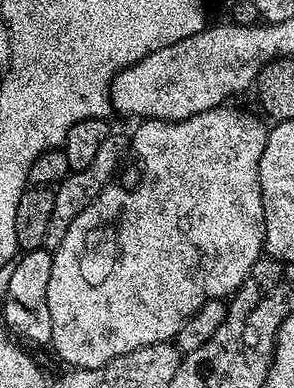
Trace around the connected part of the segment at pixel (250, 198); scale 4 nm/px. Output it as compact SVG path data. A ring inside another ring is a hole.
M226 105L217 106L213 110L206 110L200 114L193 114L179 121L168 121L161 118L149 118L138 123L139 127L133 134L134 152L142 152L143 158L147 158L147 183L143 190L135 195L122 194L122 192L109 192L103 190L69 224L65 232L65 240L53 251L53 276L49 280L49 316L51 324L51 342L55 350L69 362L69 366L80 370L96 370L105 364L109 364L117 356L125 356L137 348L145 348L149 344L158 342L171 342L175 335L211 298L226 299L239 289L239 285L249 276L253 264L258 262L264 253L265 247L265 216L263 215L263 201L261 200L261 184L259 183L259 169L261 168L261 152L265 152L265 140L267 139L268 127L263 126L262 117L254 118L251 114L242 114L239 110L227 110Z

